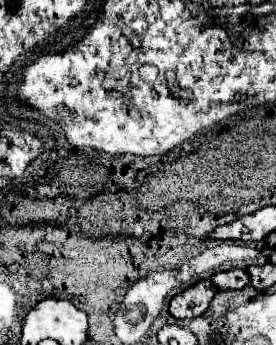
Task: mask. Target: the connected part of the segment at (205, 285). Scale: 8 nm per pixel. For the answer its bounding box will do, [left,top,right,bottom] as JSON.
[168,281,218,319]

